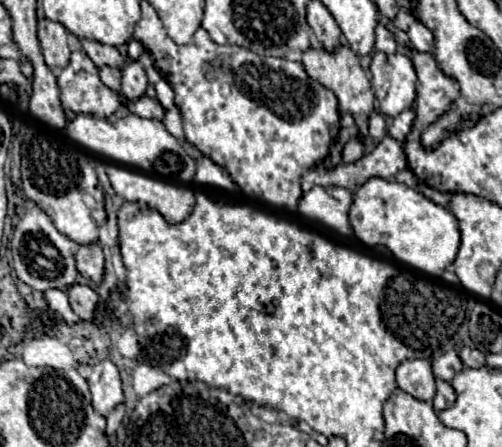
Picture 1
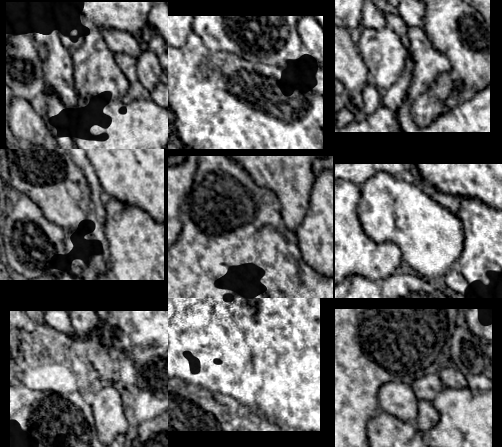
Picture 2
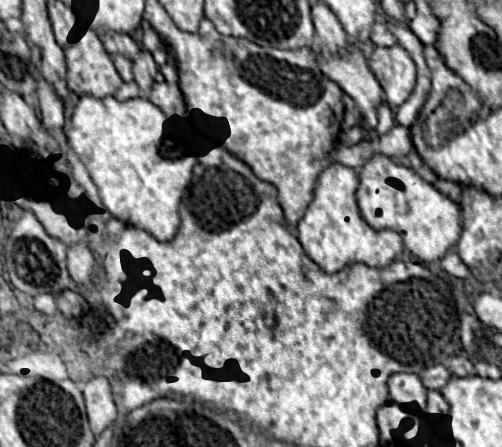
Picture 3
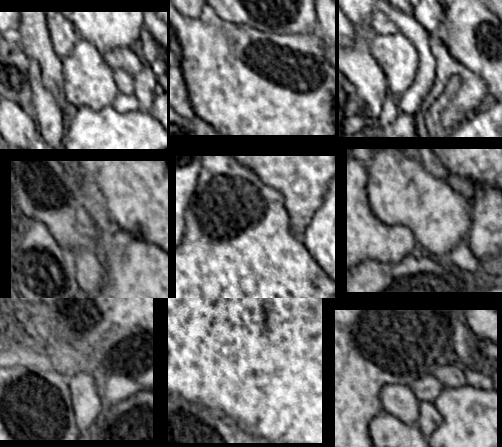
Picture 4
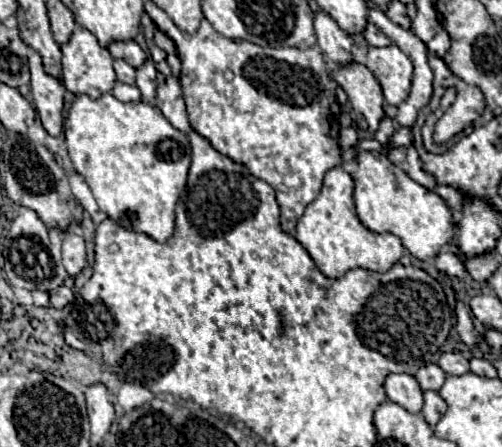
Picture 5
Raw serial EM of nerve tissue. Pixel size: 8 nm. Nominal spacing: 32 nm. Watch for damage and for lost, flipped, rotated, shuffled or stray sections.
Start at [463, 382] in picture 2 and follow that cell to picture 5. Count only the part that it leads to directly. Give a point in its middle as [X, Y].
[453, 364]

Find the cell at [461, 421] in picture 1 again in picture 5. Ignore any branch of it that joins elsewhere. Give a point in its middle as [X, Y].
[493, 428]

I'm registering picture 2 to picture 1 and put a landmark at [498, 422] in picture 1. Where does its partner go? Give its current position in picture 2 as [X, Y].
[483, 441]

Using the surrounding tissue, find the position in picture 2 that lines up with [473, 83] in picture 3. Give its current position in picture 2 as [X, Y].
[460, 66]

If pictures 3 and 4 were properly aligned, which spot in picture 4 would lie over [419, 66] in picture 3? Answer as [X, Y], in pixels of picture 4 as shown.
[423, 54]

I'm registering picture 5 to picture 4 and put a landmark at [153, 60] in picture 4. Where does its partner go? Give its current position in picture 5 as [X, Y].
[154, 48]

